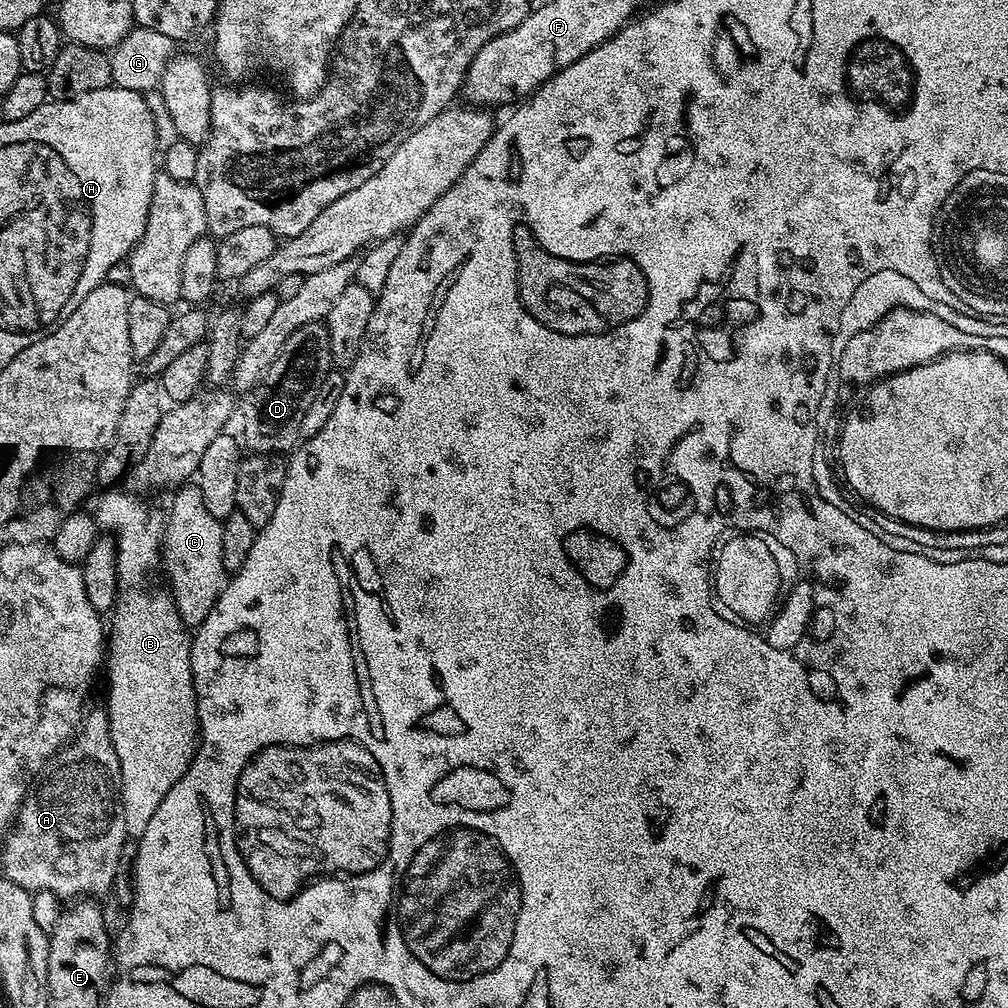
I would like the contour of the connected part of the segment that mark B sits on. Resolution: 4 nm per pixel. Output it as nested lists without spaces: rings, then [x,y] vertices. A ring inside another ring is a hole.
[[[104,490],[100,496],[100,501],[94,509],[94,517],[96,525],[105,533],[114,534],[117,548],[117,572],[119,588],[119,596],[116,600],[115,609],[111,613],[110,619],[110,635],[106,640],[106,672],[108,668],[108,701],[106,707],[108,709],[108,721],[110,722],[110,738],[114,742],[114,754],[118,754],[118,766],[120,767],[120,801],[122,802],[122,818],[126,818],[126,830],[129,837],[139,838],[146,830],[147,823],[150,818],[154,818],[154,810],[158,810],[158,806],[162,802],[162,798],[166,798],[166,794],[170,794],[170,790],[174,786],[174,782],[178,782],[178,778],[182,778],[182,774],[186,774],[186,770],[190,766],[192,757],[196,755],[198,747],[198,733],[200,723],[198,722],[198,714],[196,713],[196,687],[194,686],[194,678],[192,677],[192,636],[188,625],[182,622],[182,618],[178,614],[176,604],[172,601],[172,594],[168,591],[163,583],[156,581],[156,572],[162,568],[162,549],[164,547],[164,525],[166,516],[163,511],[159,512],[156,508],[151,508],[147,504],[143,495],[130,492],[127,490]]]

